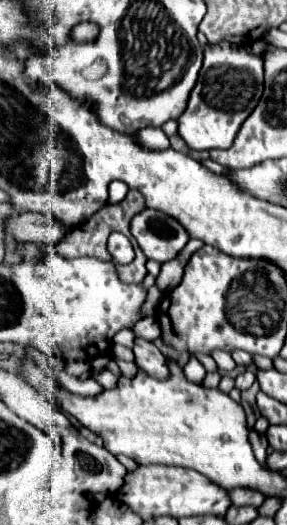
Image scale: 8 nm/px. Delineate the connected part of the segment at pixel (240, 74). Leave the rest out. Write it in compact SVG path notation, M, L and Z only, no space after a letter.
M231 42L207 44L197 84L191 90L185 112L177 118L179 136L193 150L229 148L243 120L257 106L261 92L263 92L263 60L259 56Z

